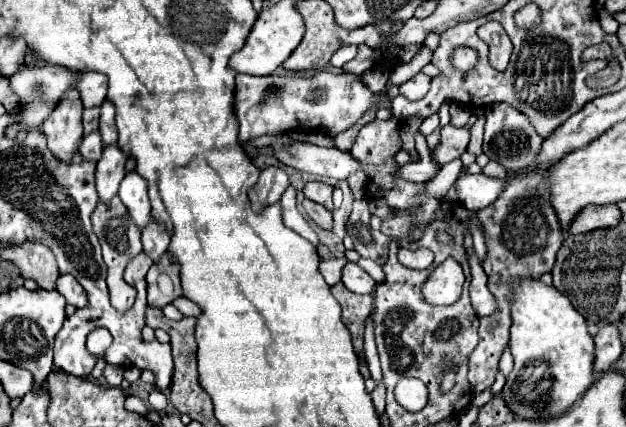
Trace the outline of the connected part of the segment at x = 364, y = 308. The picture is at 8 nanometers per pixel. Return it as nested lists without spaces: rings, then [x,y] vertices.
[[[340,282],[338,286],[332,286],[332,294],[334,298],[340,302],[342,306],[342,322],[348,326],[352,340],[354,340],[354,348],[360,354],[362,352],[362,334],[364,334],[364,320],[372,310],[372,298],[366,294],[352,294],[350,290],[344,288],[344,284]]]

